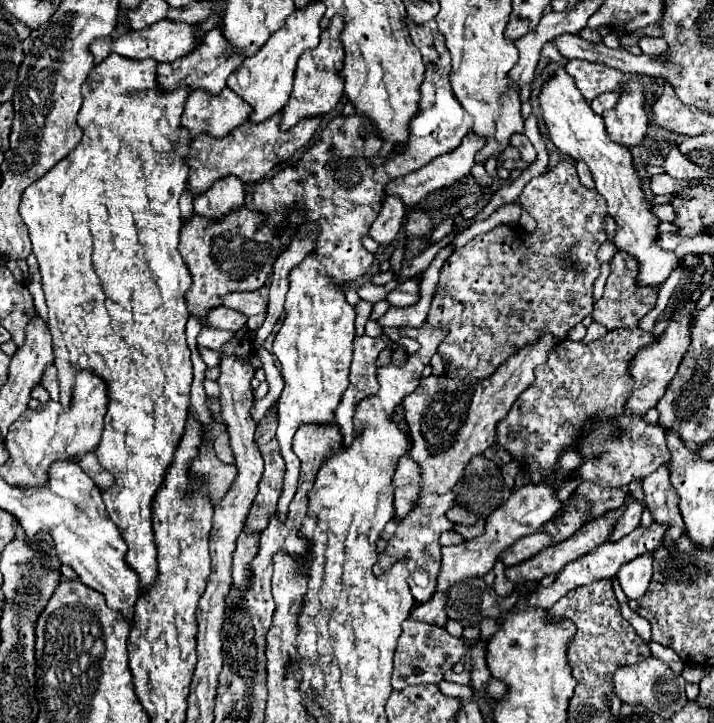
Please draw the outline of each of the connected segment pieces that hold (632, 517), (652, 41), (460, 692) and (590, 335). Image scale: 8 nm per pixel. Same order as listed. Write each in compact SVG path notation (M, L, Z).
M633 496L629 498L629 502L627 502L627 508L623 510L621 518L617 520L617 524L615 524L613 532L611 532L611 542L617 542L617 540L621 540L623 536L627 536L629 532L633 532L633 530L639 526L643 508L645 508L645 504L643 504L643 502L639 502L639 500L637 500L637 498L633 498Z
M645 36L639 40L639 48L647 56L659 56L663 60L669 60L669 46L663 38L647 38Z
M442 680L438 687L440 691L449 697L463 698L466 700L476 701L473 691L467 685L460 685L446 680Z
M593 322L589 328L587 328L587 334L585 334L585 342L593 342L593 340L597 340L597 338L601 338L601 336L605 336L607 334L607 328L605 326L601 326L599 322Z

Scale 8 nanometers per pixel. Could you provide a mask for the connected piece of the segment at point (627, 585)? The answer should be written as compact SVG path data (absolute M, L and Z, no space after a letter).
M639 556L631 562L627 562L625 566L621 566L621 570L617 572L617 580L621 590L625 592L625 596L629 600L639 600L645 594L645 588L649 586L651 574L653 574L653 556Z

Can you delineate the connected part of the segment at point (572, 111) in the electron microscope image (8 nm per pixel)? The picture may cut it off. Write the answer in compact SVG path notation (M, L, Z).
M559 68L555 76L543 84L539 104L549 130L549 138L555 148L561 154L583 160L589 166L595 180L595 190L607 200L607 212L617 224L613 238L615 246L637 260L637 286L661 286L669 278L673 268L679 266L679 258L655 244L659 238L659 218L651 212L651 204L645 200L641 178L635 172L629 148L609 140L603 118L591 110L587 100L583 100L565 68Z

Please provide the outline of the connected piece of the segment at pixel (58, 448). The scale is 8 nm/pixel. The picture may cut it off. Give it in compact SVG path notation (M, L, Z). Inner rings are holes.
M77 372L77 380L71 392L71 406L63 408L59 402L45 402L37 410L27 412L27 416L15 420L5 436L5 448L11 462L1 466L1 476L9 484L33 486L45 482L45 470L53 460L75 458L79 452L91 452L97 448L103 432L103 418L109 406L107 384L93 372Z

